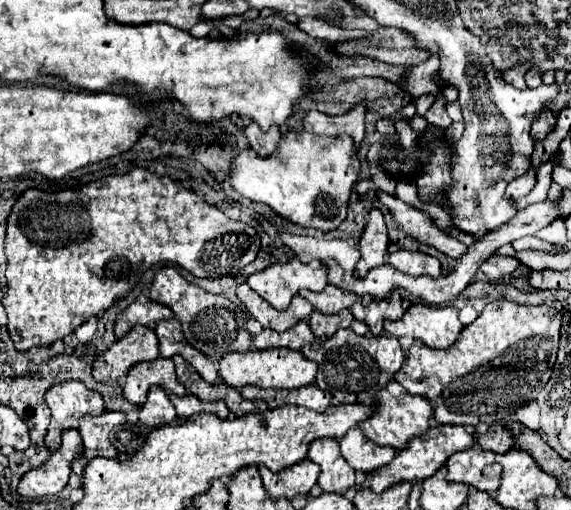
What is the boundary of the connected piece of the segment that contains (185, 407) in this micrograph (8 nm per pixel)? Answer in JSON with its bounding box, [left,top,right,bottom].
[170,393,228,419]

